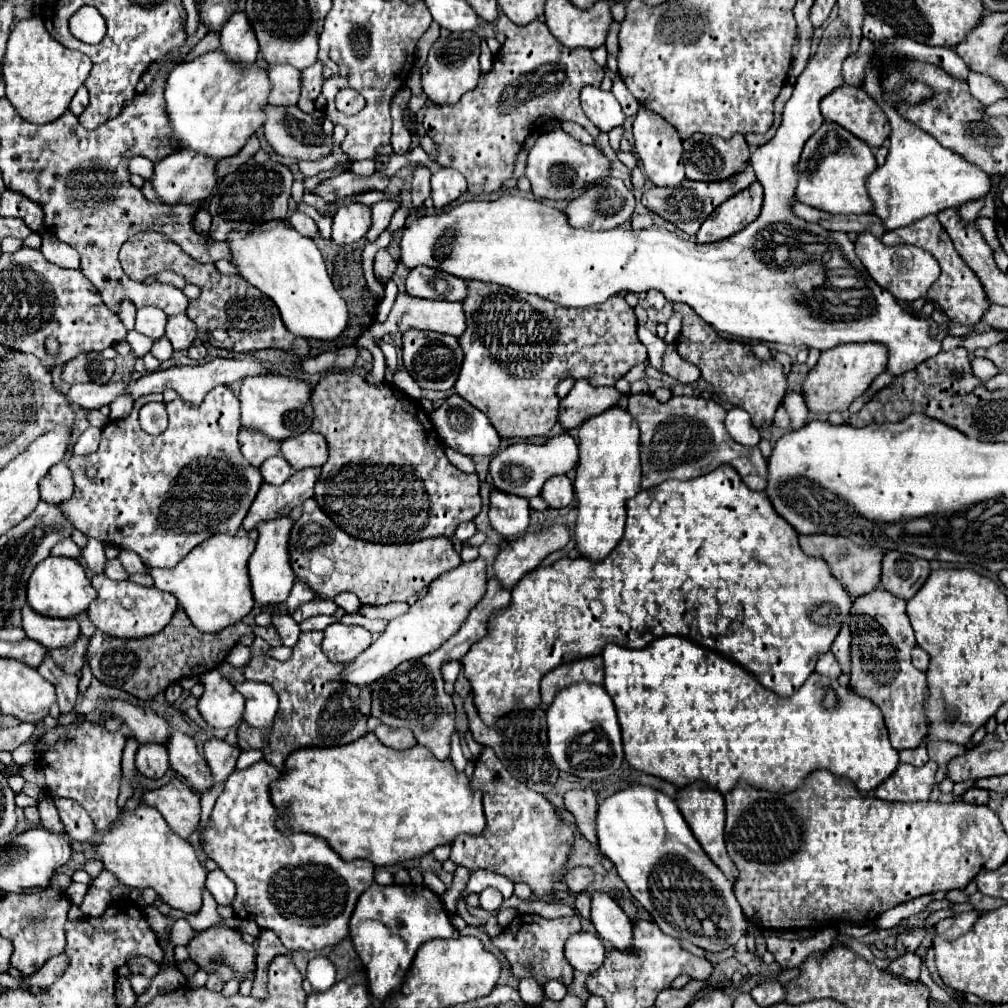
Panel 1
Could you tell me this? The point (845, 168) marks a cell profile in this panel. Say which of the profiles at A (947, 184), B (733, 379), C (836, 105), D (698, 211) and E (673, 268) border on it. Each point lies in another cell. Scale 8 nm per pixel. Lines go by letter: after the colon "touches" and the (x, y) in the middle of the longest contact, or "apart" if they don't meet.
A: touches (866, 188)
B: apart
C: touches (851, 132)
D: apart
E: touches (799, 159)

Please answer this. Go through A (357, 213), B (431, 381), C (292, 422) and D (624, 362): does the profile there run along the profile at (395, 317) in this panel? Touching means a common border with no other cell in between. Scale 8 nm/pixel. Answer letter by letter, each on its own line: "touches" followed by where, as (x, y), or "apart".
A: apart
B: touches (430, 330)
C: apart
D: touches (465, 320)

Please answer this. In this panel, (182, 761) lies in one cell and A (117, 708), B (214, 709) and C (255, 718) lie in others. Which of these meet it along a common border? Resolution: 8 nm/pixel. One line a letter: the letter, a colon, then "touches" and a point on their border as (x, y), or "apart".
A: touches (170, 736)
B: apart
C: apart

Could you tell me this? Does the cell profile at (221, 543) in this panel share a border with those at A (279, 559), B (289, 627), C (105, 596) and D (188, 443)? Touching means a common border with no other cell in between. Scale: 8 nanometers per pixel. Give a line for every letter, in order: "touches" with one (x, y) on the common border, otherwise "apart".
A: touches (249, 575)
B: apart
C: touches (167, 592)
D: touches (194, 547)

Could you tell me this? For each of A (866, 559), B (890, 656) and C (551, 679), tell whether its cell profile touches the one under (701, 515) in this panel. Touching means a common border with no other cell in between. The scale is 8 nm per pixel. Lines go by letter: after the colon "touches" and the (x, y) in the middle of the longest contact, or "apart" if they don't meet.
A: touches (827, 566)
B: touches (849, 610)
C: touches (557, 667)

